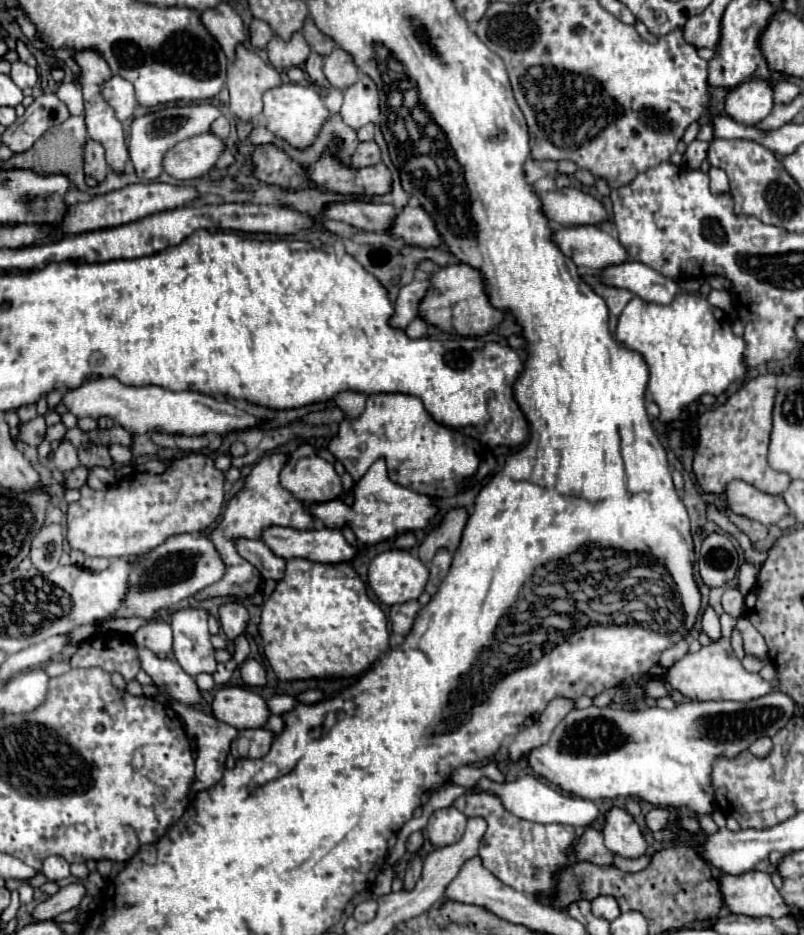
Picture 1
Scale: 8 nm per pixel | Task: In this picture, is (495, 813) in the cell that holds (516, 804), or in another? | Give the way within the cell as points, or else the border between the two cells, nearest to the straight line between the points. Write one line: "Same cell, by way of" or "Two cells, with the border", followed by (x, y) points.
Two cells, with the border (472, 791), (475, 793), (486, 792), (498, 795), (503, 808), (517, 816), (517, 818), (542, 825), (562, 824), (573, 829)

